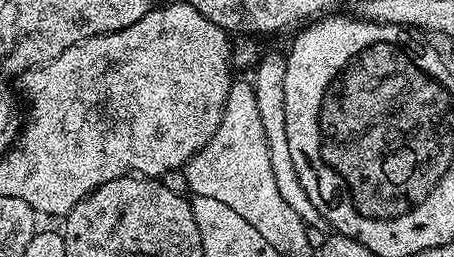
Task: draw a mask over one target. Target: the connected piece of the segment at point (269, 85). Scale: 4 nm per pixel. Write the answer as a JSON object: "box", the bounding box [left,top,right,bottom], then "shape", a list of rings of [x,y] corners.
{"box":[252,55,331,233],"shape":[[[266,55],[257,62],[258,72],[252,76],[254,92],[256,93],[256,105],[260,105],[260,117],[264,121],[266,136],[270,142],[270,156],[272,157],[272,169],[276,173],[276,189],[284,197],[284,202],[306,222],[311,232],[326,233],[331,230],[331,225],[312,205],[308,193],[304,193],[304,185],[300,185],[300,176],[296,173],[296,164],[292,161],[292,153],[288,149],[288,124],[284,121],[284,73],[286,72],[286,55]]]}

